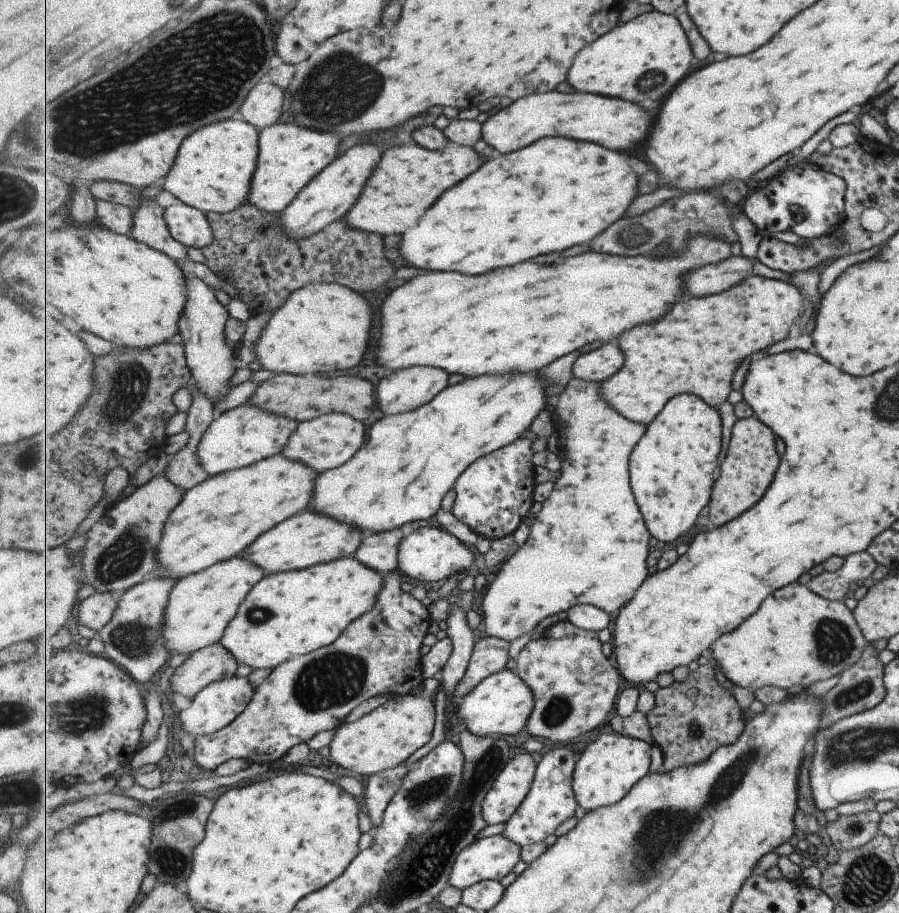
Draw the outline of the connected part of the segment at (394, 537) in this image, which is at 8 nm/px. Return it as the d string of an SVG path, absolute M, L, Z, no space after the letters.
M400 528L367 536L354 556L373 570L383 574L393 573L399 566L399 546L403 538Z

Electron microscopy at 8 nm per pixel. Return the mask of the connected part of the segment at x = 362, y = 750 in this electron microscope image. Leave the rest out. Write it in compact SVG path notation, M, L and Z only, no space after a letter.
M424 693L419 694L419 696L394 697L391 700L387 700L385 704L374 708L363 718L357 719L355 722L343 723L336 729L334 737L329 744L330 757L337 766L368 777L401 765L405 760L409 760L417 750L421 750L423 746L427 746L431 742L433 730L435 730L435 704L433 701L432 696Z

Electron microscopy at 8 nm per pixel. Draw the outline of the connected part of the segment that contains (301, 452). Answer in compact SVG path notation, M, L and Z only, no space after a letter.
M331 413L313 420L299 423L299 428L287 442L286 449L283 450L283 456L303 462L311 466L313 470L319 473L343 466L349 462L366 444L369 437L368 426L359 419L345 413Z

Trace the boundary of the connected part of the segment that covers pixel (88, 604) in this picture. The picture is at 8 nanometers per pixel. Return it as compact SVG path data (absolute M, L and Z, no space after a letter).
M95 592L80 603L75 622L87 626L98 635L115 616L121 594Z

